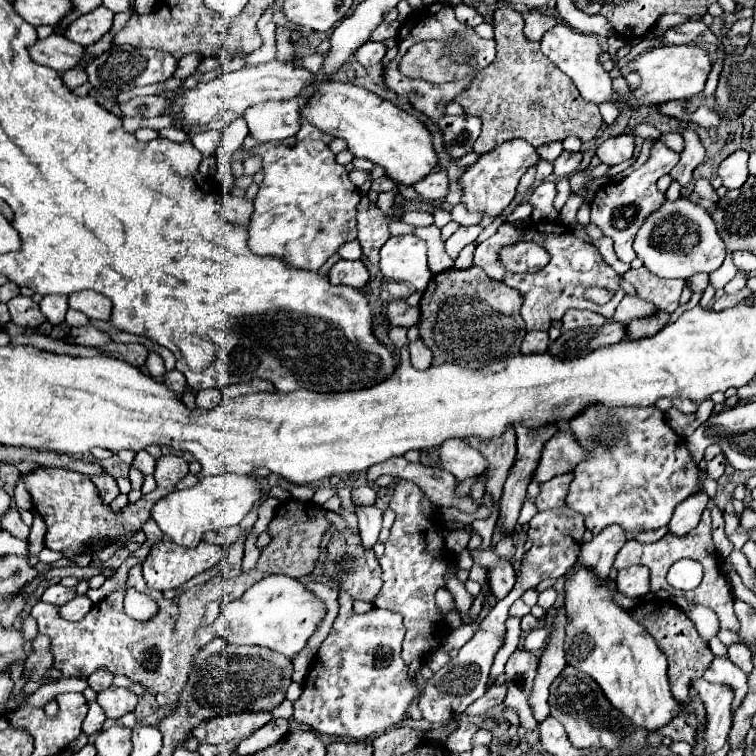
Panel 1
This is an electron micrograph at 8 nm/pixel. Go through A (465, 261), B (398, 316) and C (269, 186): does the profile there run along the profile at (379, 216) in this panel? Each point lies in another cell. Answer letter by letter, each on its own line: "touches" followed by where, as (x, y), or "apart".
A: apart
B: apart
C: touches (356, 216)

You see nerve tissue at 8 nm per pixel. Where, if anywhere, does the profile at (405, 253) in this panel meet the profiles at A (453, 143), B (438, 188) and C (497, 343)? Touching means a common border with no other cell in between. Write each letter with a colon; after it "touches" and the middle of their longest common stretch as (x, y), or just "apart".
A: apart
B: apart
C: touches (427, 283)

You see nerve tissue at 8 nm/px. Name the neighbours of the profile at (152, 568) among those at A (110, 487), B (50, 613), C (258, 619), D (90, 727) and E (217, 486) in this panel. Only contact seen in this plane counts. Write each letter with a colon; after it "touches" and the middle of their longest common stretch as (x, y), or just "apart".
A: apart
B: touches (146, 582)
C: apart
D: apart
E: touches (181, 545)

